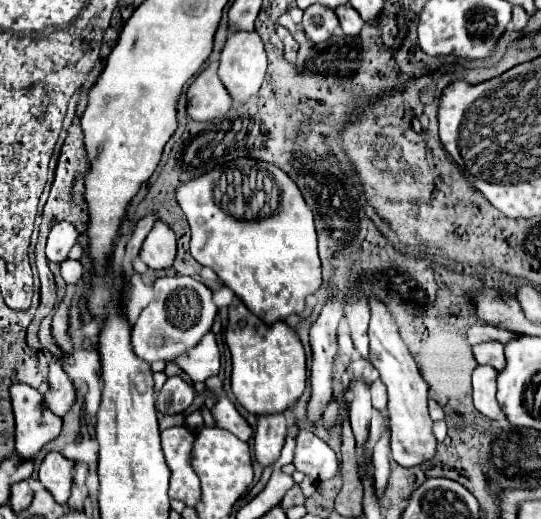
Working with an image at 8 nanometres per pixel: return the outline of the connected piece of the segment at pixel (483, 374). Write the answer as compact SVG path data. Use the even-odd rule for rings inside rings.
M477 366L473 372L473 404L475 408L489 416L497 418L501 408L497 404L497 370L493 366Z

